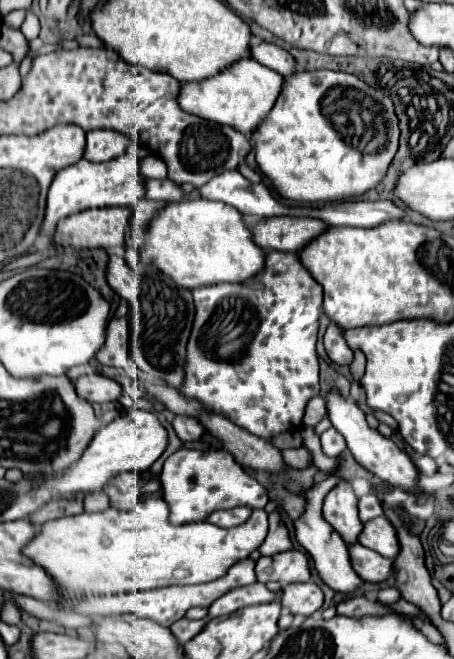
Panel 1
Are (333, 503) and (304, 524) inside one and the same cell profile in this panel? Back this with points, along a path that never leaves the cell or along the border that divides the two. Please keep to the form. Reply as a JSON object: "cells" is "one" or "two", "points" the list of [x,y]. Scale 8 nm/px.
{"cells":"two","points":[[341,479],[341,482],[338,482],[333,487],[333,490],[326,494],[323,501],[323,515],[328,524],[335,528],[336,532],[347,543]]}

